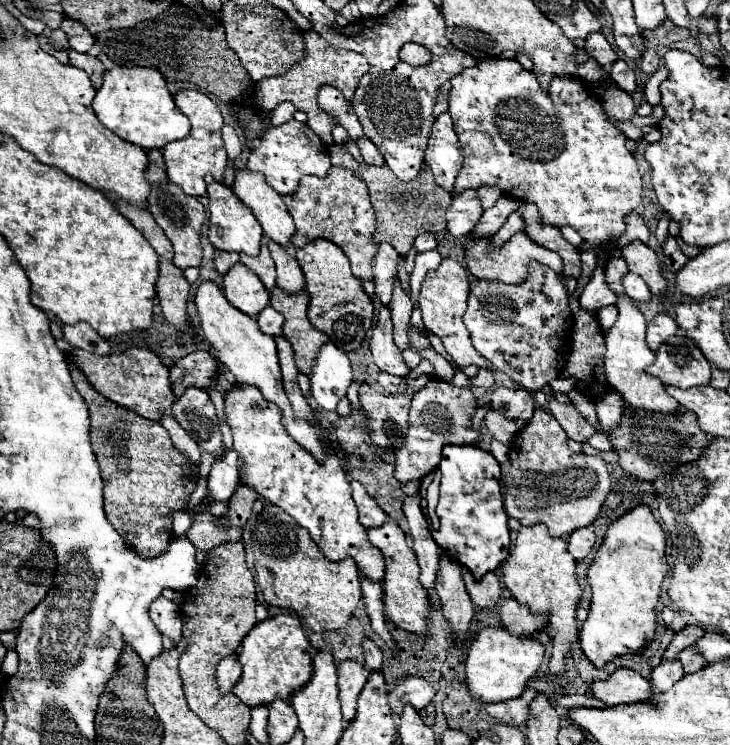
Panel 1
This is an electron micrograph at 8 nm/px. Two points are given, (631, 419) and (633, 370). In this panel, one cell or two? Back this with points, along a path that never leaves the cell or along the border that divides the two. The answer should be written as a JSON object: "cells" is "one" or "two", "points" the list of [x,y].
{"cells":"two","points":[[623,403],[628,403],[631,407],[633,407],[633,409],[644,409],[666,414],[677,414],[677,411],[679,411],[680,408]]}

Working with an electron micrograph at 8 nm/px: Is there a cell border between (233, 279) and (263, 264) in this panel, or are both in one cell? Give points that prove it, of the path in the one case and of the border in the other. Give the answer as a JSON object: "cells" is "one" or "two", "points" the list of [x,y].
{"cells":"two","points":[[239,263],[250,268],[269,291]]}

